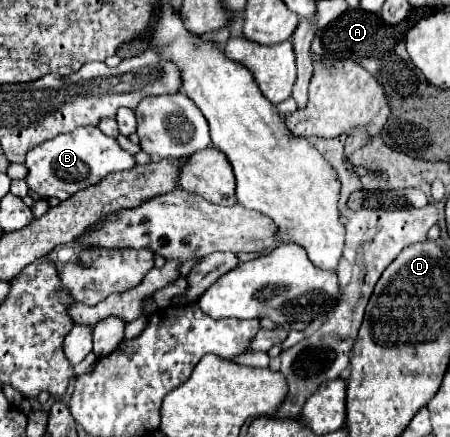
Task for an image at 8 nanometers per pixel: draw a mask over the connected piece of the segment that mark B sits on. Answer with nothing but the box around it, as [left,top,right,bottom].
[24,125,136,201]

